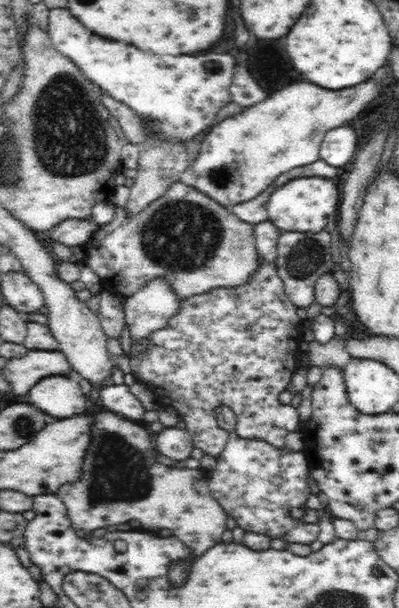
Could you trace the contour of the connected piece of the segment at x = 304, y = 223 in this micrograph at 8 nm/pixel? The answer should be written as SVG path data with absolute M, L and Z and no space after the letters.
M319 176L294 178L275 188L266 202L268 220L287 232L321 232L333 220L339 206L337 185L330 178Z

